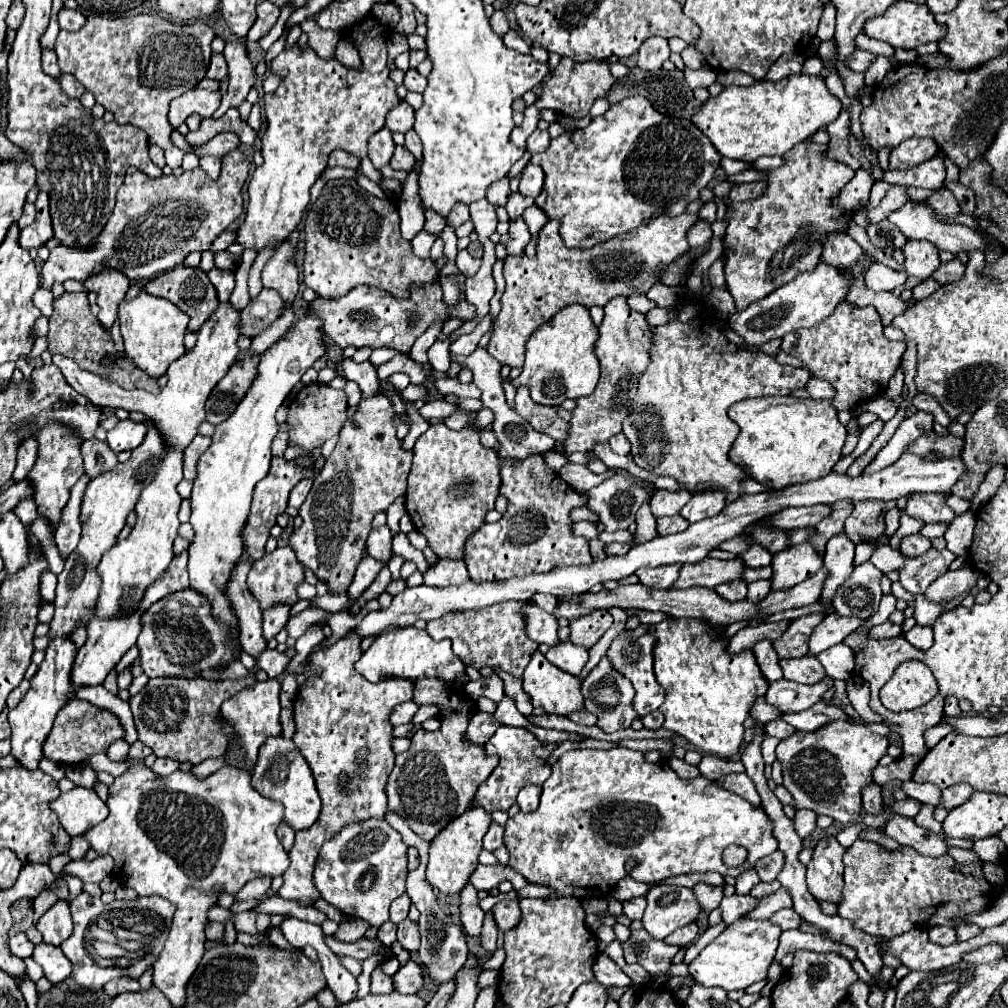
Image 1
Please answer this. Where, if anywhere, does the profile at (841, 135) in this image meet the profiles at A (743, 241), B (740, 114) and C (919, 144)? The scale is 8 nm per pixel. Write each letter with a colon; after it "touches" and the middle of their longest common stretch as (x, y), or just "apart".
A: touches (838, 159)
B: touches (834, 119)
C: apart

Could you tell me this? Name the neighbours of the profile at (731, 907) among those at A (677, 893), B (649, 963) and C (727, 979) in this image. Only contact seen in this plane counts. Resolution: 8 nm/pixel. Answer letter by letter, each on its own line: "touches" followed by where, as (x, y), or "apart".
A: apart
B: apart
C: touches (736, 919)

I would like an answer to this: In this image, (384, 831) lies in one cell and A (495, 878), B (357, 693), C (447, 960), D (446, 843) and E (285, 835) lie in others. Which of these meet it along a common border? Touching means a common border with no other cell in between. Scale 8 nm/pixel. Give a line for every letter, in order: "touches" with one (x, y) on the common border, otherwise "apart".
A: apart
B: touches (328, 839)
C: touches (396, 831)
D: apart
E: apart

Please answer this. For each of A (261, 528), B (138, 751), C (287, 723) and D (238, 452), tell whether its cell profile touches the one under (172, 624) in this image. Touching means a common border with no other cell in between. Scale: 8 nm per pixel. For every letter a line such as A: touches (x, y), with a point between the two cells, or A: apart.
A: apart
B: apart
C: apart
D: touches (210, 611)

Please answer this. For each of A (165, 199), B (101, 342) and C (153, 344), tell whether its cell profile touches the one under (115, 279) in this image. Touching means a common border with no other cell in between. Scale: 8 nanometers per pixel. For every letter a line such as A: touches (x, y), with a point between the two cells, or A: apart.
A: touches (110, 270)
B: touches (101, 326)
C: touches (116, 308)

